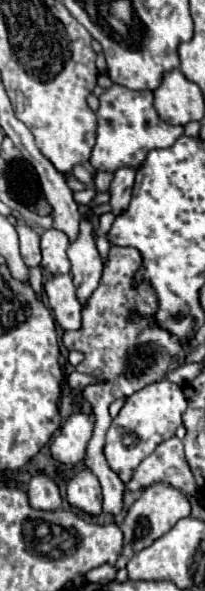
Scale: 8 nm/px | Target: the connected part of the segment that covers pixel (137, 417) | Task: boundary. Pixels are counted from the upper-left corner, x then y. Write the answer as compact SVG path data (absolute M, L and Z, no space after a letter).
M161 380L155 384L145 386L143 390L129 396L117 414L113 418L109 430L107 430L107 442L105 442L105 456L111 466L111 470L127 482L133 474L133 470L139 466L139 462L149 456L161 442L175 436L177 428L183 424L183 412L187 410L187 400L183 396L181 386Z

